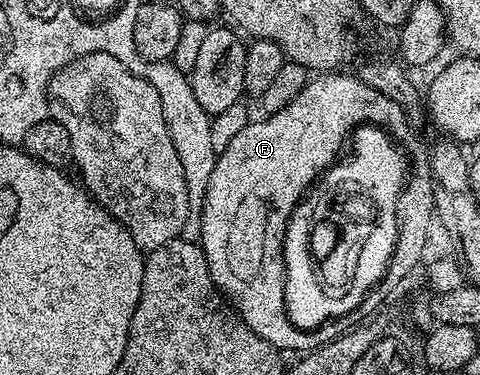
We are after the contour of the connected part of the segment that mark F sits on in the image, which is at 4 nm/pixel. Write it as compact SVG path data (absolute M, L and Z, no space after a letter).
M331 70L310 78L296 98L288 102L278 113L267 115L264 120L256 119L244 126L224 151L218 154L218 161L208 181L208 190L202 203L202 253L208 262L212 282L226 297L238 317L247 324L264 342L273 348L291 348L295 354L305 354L319 348L343 333L349 332L351 321L338 318L313 330L298 328L286 313L286 228L290 216L298 203L311 191L312 185L331 164L343 155L355 128L373 126L381 128L387 136L403 142L410 136L412 122L406 111L392 98L372 90L356 74L345 76L342 70Z

